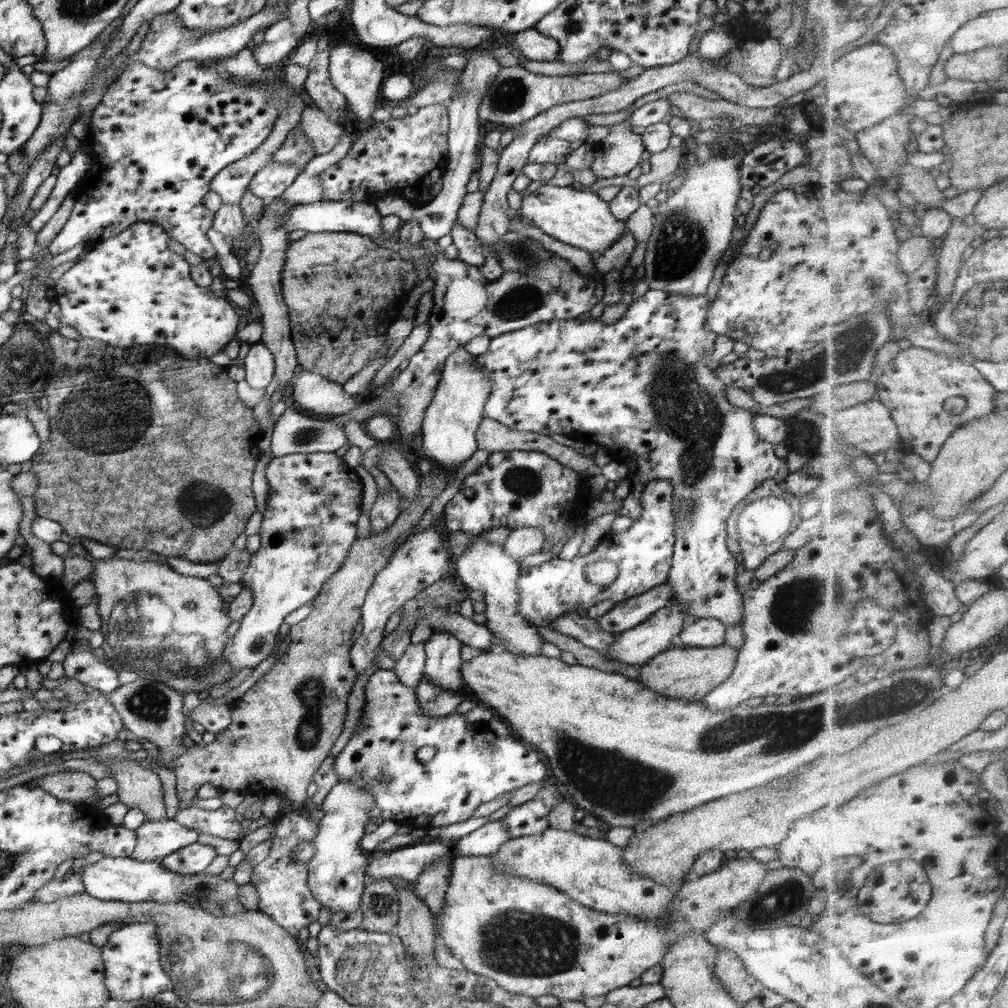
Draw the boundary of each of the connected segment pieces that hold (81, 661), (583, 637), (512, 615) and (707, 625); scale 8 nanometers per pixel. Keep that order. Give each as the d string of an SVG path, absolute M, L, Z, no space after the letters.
M76 640L72 643L72 652L62 662L64 677L74 678L82 682L82 685L88 685L104 694L120 688L118 672L114 668L96 658L90 646L76 648L75 644Z
M577 612L566 613L554 619L550 628L560 634L575 638L584 646L599 651L601 654L606 654L617 636L616 634L608 634L604 630L598 630L595 619L582 617Z
M478 534L477 538L467 546L466 552L460 554L454 564L457 578L462 586L484 594L483 600L486 604L484 616L488 620L485 626L490 630L491 635L495 634L500 638L501 649L516 656L541 656L542 637L534 625L519 614L517 580L522 569L519 562L506 555L502 546L488 542Z
M695 619L684 626L677 640L687 647L714 648L724 644L726 631L727 626L716 619Z

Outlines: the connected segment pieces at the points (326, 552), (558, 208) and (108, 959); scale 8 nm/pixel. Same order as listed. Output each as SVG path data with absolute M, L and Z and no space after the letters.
M335 452L287 454L274 457L266 467L269 497L259 530L261 546L251 559L242 577L243 587L251 590L253 605L240 620L240 628L224 649L224 662L236 673L244 668L256 668L266 660L276 644L276 634L288 614L312 602L322 585L348 556L349 548L357 539L356 523L361 513L362 483L357 473L348 467Z
M546 184L528 196L524 193L521 195L520 214L533 222L534 226L539 226L538 228L560 242L590 253L596 250L600 253L604 252L620 240L627 231L625 222L617 220L610 212L608 202L600 199L596 192L584 192L576 185L560 188L560 186Z
M139 922L123 925L120 930L110 933L104 946L101 946L105 985L110 999L135 1001L154 998L158 993L172 988L170 976L160 964L160 945L154 923Z

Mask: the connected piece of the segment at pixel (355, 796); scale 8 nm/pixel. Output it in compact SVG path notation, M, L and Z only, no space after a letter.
M356 781L336 783L324 799L322 810L324 816L317 820L317 832L312 838L314 856L308 861L308 886L310 892L321 906L330 909L331 913L346 912L348 918L352 912L358 910L362 900L362 894L366 885L366 867L369 853L361 847L362 837L366 834L366 824L370 820L370 810L377 806L373 796Z

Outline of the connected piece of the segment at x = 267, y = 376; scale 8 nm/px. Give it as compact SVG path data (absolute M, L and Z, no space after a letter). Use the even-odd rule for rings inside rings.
M260 340L244 347L239 363L245 368L246 382L255 389L266 388L275 376L273 354Z

